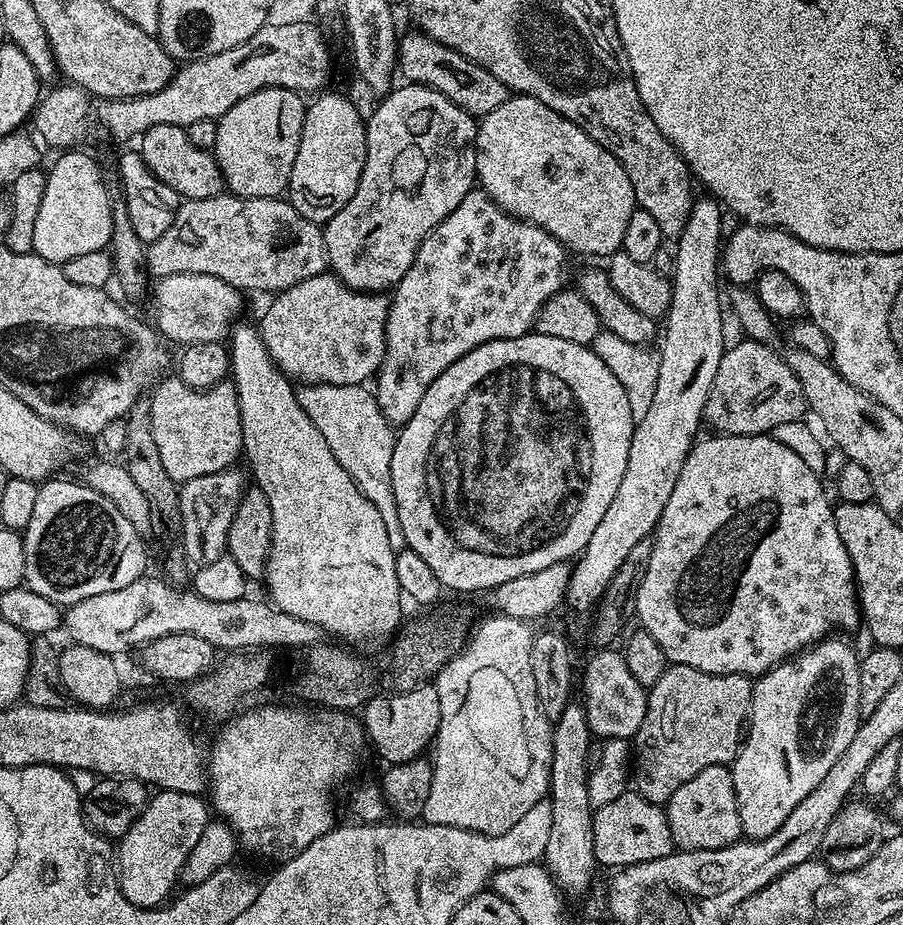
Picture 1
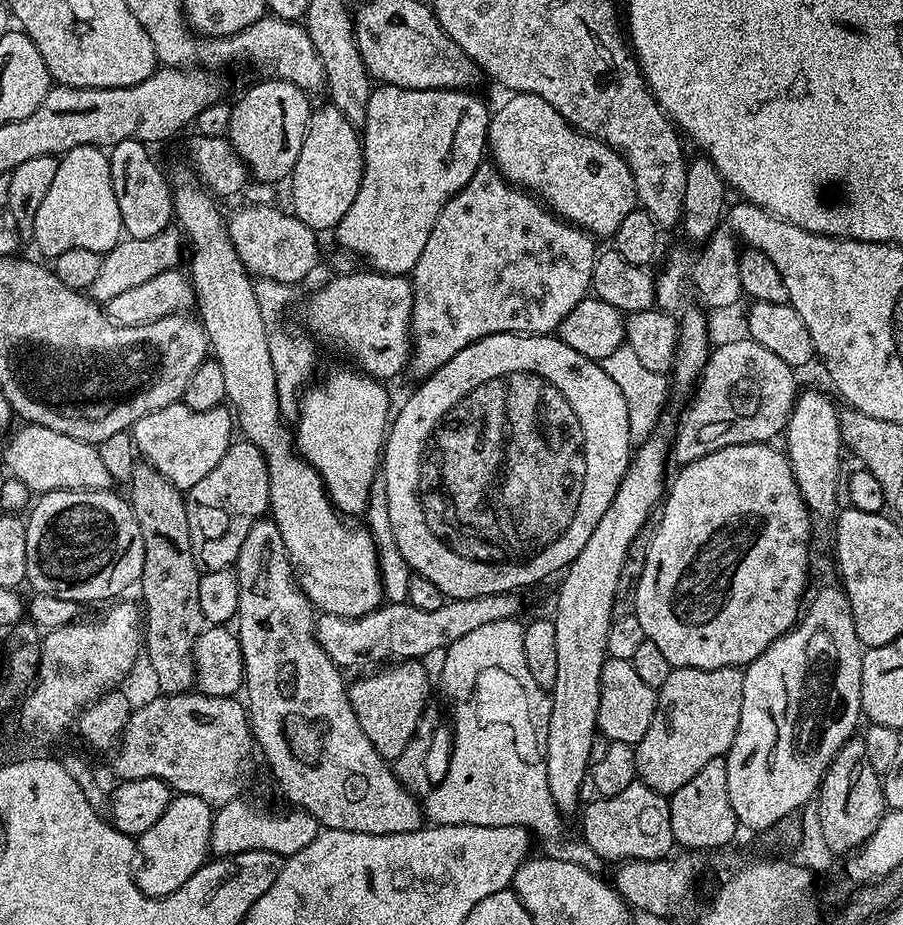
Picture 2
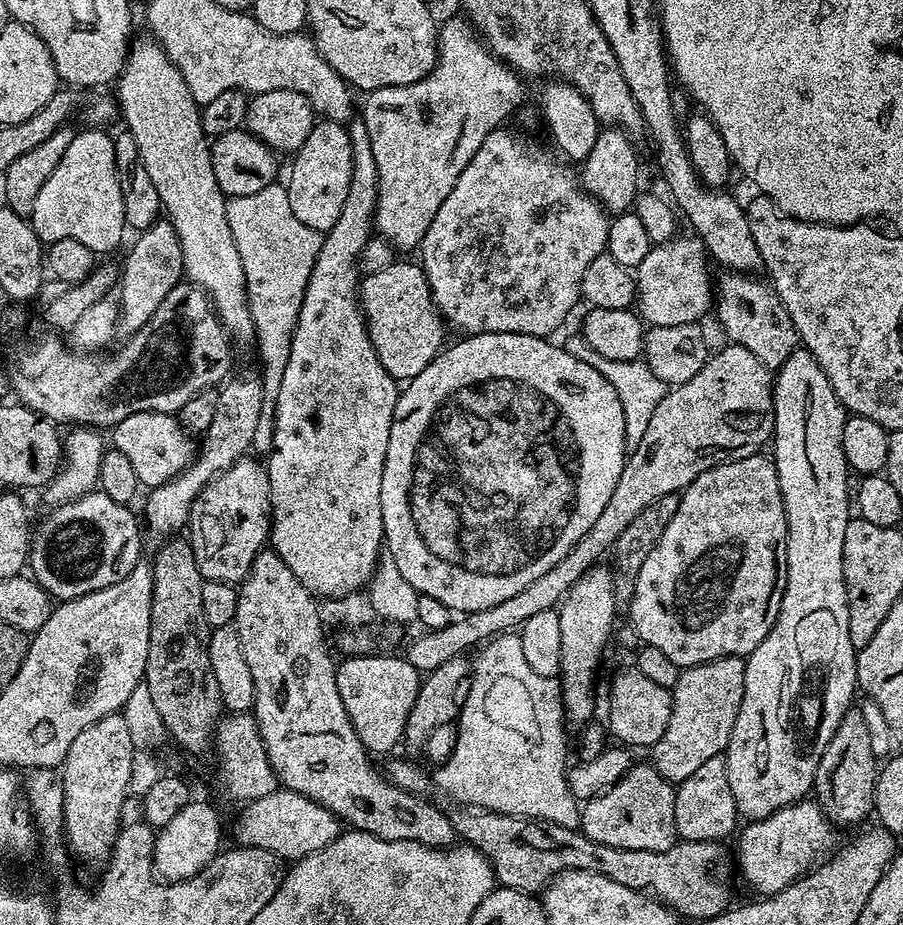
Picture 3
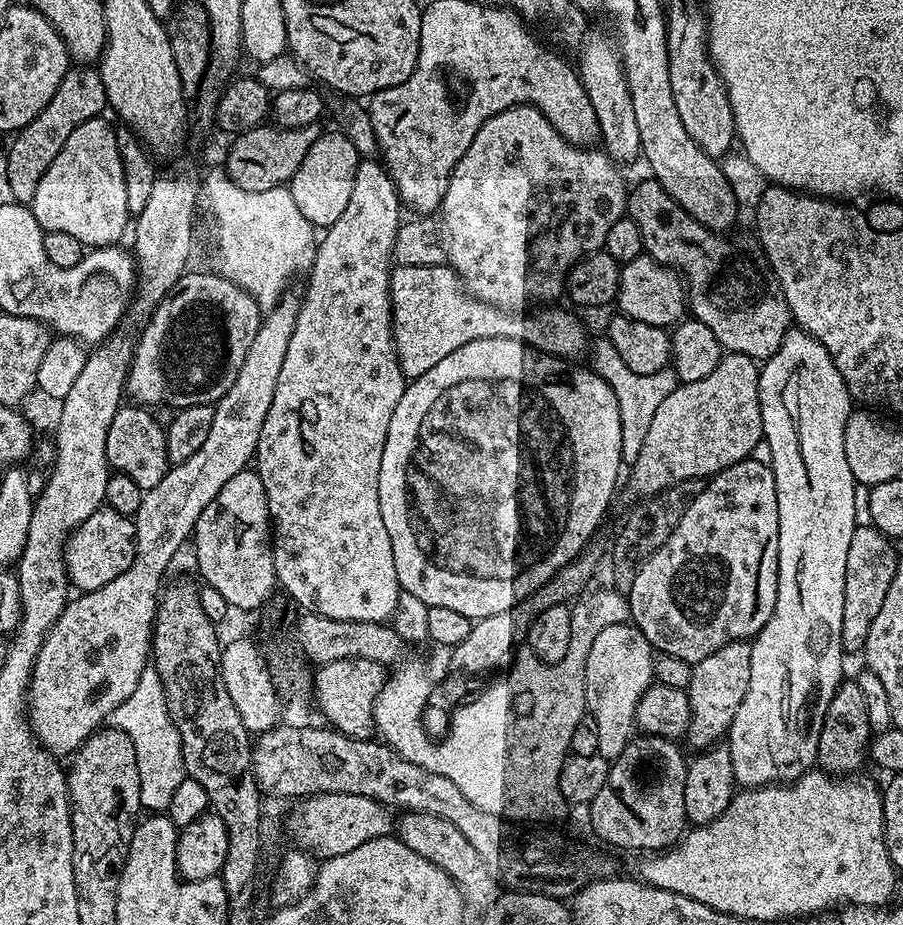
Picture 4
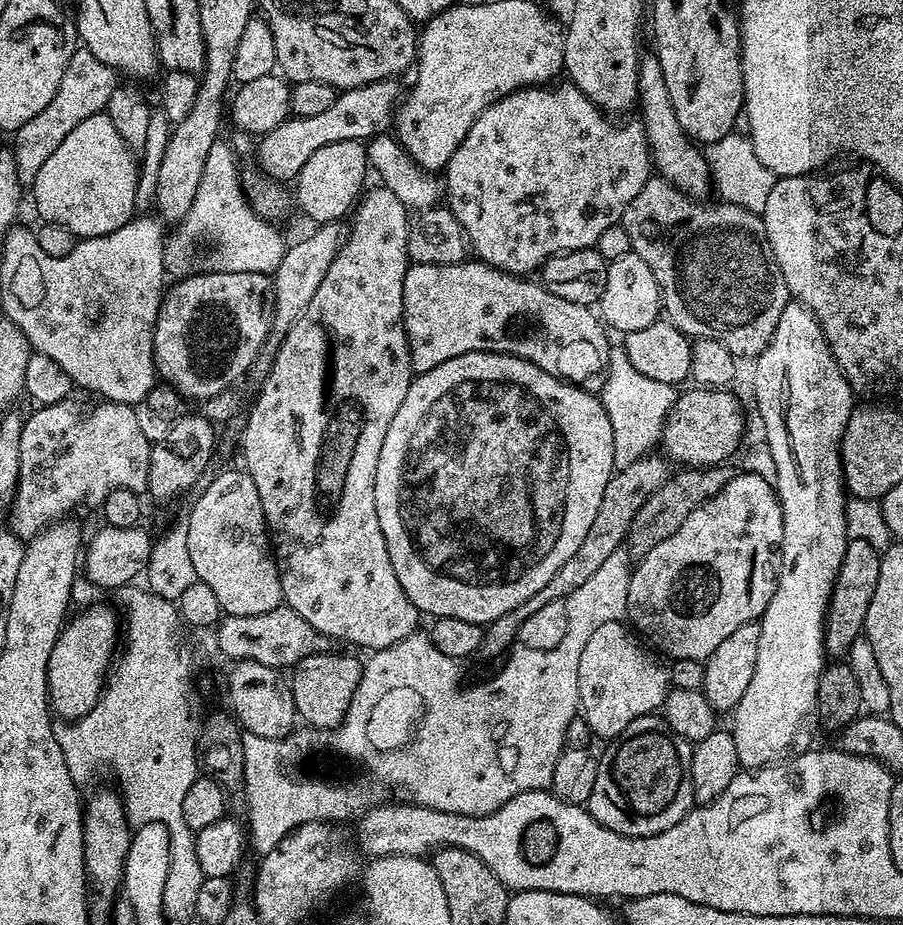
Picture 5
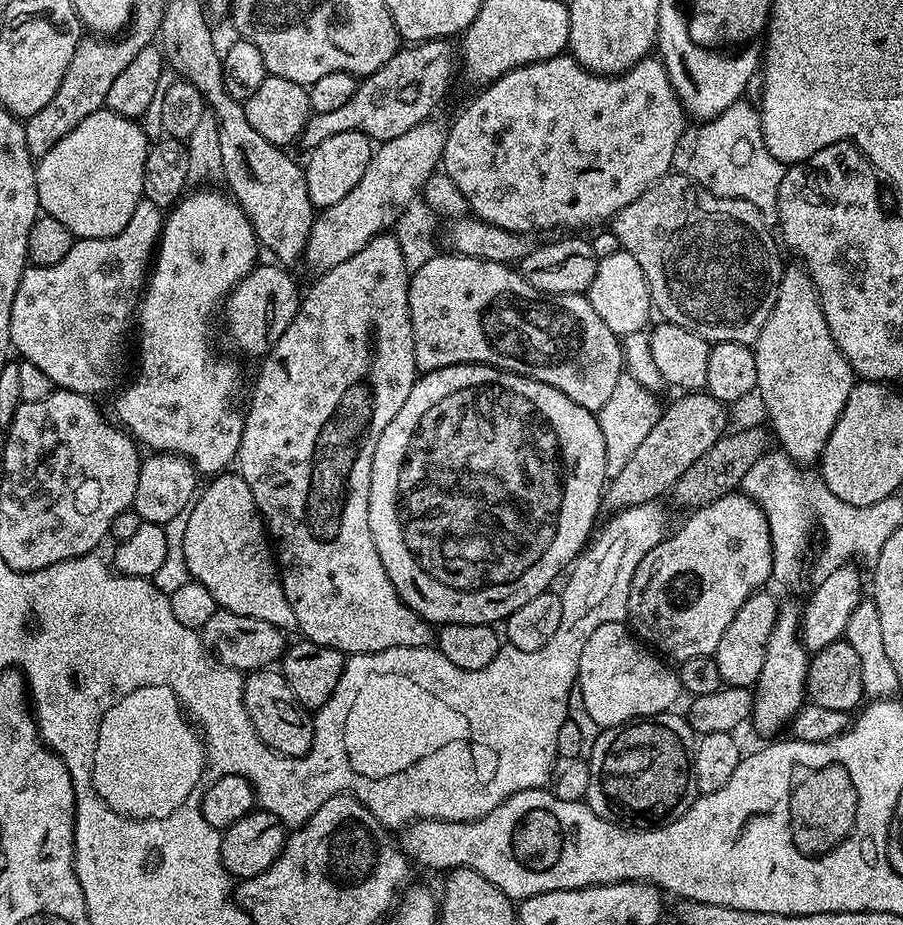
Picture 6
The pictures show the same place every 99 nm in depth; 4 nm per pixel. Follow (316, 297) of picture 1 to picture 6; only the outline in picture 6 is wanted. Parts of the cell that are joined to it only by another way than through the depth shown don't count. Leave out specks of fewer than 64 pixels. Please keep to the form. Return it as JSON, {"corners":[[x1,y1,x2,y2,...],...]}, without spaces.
{"corners":[[435,254,428,262,418,266,416,271,411,273,408,282,408,309,410,310,410,322,412,323,412,333,414,334,414,362,417,373,433,372,446,366,455,364,488,364,492,368,500,368,503,372,513,372,519,376,529,376,531,380,546,382,546,386,554,386,554,390,562,390,566,398,578,402,586,410,599,413,602,406,614,394,614,386,618,386,618,378,625,371,624,349,621,337,614,335,610,326,594,314,594,306,590,306,587,295,581,294,550,294,549,292,539,292,526,282,515,267,498,262,490,262,482,258,473,256,458,256,455,254]]}

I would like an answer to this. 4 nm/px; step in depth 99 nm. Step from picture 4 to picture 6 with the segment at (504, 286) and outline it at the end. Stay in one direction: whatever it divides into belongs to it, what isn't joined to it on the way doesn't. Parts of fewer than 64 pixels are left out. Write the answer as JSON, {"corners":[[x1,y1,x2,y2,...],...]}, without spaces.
{"corners":[[561,54,554,58,546,58,542,62,527,64,521,68,515,68,500,76,487,85,464,109,456,121,451,121,445,150,442,159,442,170,462,190,466,198,471,215,477,220,484,220,487,224,493,224,499,228,505,228,511,232,534,232,545,234,551,228,592,228,604,226,611,221,618,210,630,206,638,194,642,194,654,182,658,182,664,176,673,171,672,159,676,156,676,147,680,144,680,135,684,132,684,120,686,113,672,89,670,78,664,69,664,63,659,58,645,58,620,75,599,76,582,67,575,58,569,54]]}

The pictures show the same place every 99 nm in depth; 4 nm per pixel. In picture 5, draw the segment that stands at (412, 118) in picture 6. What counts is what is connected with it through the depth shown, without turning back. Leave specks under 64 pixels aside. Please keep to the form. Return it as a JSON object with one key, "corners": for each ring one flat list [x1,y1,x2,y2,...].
{"corners":[[395,79,375,80,357,88,345,88,334,98,332,105,322,114,292,116,278,126,274,126,274,130,270,130,259,137,257,144,260,145,257,148,255,145,254,148,254,156,256,152,257,160,255,163,258,165,259,171,265,172,272,180,292,182,295,181,296,175,302,170,302,166,306,166,310,154,322,150,322,146,330,146,330,142,346,142,347,140,367,142,373,136,387,133,393,127,394,113,402,96,402,88,400,92,400,88,396,83]]}

